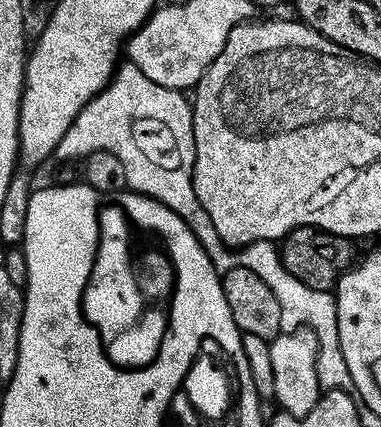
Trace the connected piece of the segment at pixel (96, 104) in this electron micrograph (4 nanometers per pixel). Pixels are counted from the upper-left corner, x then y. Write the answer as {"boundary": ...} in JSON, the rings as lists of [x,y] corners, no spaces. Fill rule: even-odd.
{"boundary":[[[121,63],[108,87],[93,96],[84,105],[82,112],[78,112],[74,124],[70,124],[66,136],[62,136],[55,157],[60,160],[83,160],[99,150],[114,152],[114,156],[122,160],[122,168],[126,168],[126,180],[139,193],[166,204],[166,208],[178,212],[178,216],[186,220],[202,248],[212,257],[217,271],[241,266],[250,268],[250,272],[258,272],[258,277],[269,286],[270,292],[278,296],[278,304],[282,304],[281,333],[310,327],[318,336],[318,380],[321,389],[344,391],[359,401],[358,390],[354,388],[354,380],[350,377],[346,360],[342,359],[341,345],[338,343],[335,297],[329,291],[308,288],[290,276],[280,259],[276,242],[255,242],[236,249],[225,246],[214,224],[210,222],[206,208],[198,204],[192,183],[196,159],[192,108],[191,101],[183,91],[154,84],[142,75],[142,70],[136,65]]]}

